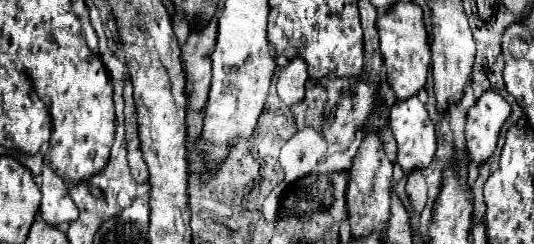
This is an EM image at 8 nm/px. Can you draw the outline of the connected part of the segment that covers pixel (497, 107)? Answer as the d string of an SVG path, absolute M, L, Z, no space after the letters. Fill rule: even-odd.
M485 91L467 111L465 139L471 163L483 165L497 147L499 131L511 113L511 105L495 91Z

